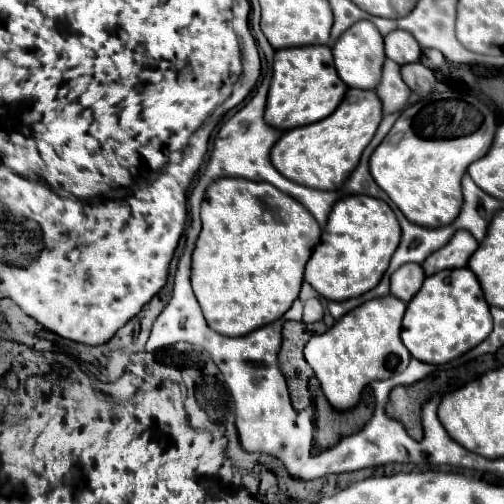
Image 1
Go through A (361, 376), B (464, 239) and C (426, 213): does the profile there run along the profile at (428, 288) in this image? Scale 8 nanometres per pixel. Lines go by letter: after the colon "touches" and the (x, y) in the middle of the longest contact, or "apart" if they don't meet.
A: touches (400, 333)
B: touches (446, 269)
C: apart

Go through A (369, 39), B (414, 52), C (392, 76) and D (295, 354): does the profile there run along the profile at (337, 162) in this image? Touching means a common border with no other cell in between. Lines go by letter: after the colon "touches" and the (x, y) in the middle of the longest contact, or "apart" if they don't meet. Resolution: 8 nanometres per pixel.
A: touches (361, 89)
B: apart
C: touches (379, 101)
D: apart

